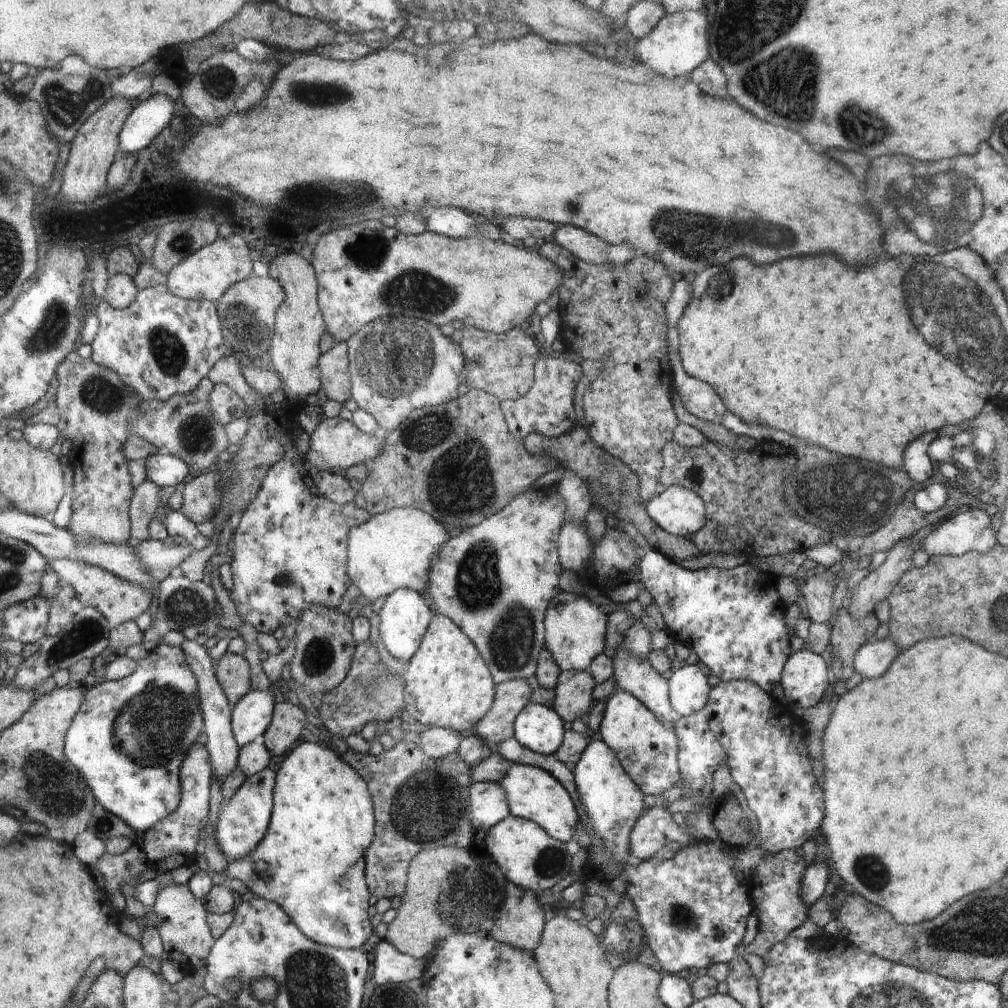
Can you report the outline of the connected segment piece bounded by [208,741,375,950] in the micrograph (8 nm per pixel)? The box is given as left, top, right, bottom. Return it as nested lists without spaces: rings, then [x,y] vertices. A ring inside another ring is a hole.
[[[308,741],[290,750],[276,774],[273,814],[264,840],[246,859],[231,863],[226,875],[208,872],[220,885],[227,878],[239,878],[256,897],[279,904],[313,941],[334,948],[359,949],[372,934],[364,852],[374,842],[375,811],[367,781],[332,750]]]

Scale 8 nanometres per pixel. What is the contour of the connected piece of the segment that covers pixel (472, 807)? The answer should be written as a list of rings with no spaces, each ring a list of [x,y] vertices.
[[[474,783],[469,789],[469,821],[482,837],[511,814],[508,796],[498,783]]]

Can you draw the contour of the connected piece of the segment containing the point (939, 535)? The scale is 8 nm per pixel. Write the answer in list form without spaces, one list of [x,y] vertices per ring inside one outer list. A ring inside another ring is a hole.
[[[967,509],[937,524],[920,543],[920,550],[928,556],[963,555],[967,552],[986,554],[997,543],[997,531],[993,529],[991,516],[981,509]]]

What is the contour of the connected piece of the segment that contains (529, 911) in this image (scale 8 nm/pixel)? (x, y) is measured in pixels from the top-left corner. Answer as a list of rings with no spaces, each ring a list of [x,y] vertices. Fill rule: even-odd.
[[[515,886],[503,899],[503,905],[488,936],[507,945],[533,951],[544,928],[544,910],[536,902],[534,891]]]

